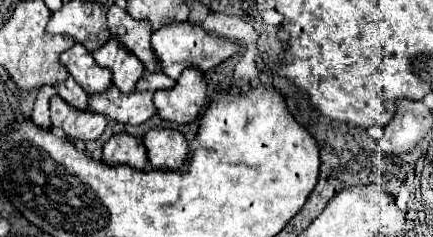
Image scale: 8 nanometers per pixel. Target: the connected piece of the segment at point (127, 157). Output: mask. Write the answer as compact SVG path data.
M119 133L105 143L101 161L105 165L127 165L143 171L147 167L147 151L141 139L135 139L127 133Z

